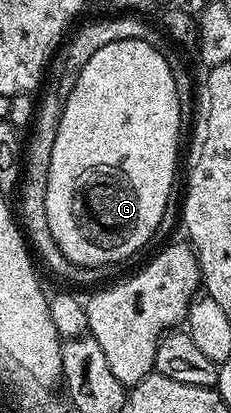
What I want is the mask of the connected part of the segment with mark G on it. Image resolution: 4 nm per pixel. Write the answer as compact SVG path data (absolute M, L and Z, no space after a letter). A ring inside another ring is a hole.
M117 40L116 42L108 42L108 46L96 50L96 54L92 54L92 58L88 58L88 62L84 66L84 70L80 70L79 77L76 78L76 84L72 87L71 93L68 94L66 105L62 111L60 118L60 126L56 130L56 143L52 146L52 162L48 166L48 190L46 191L46 214L48 216L48 230L52 232L52 238L56 242L56 246L63 254L64 258L70 263L74 263L78 267L92 267L95 270L111 265L118 266L121 260L126 260L129 256L134 256L150 239L155 239L158 227L162 220L167 219L168 212L166 207L170 204L170 191L174 188L174 171L178 168L178 131L183 131L184 125L180 122L180 98L176 98L176 82L178 81L172 74L170 69L170 60L168 56L162 53L161 47L149 44L143 40Z

